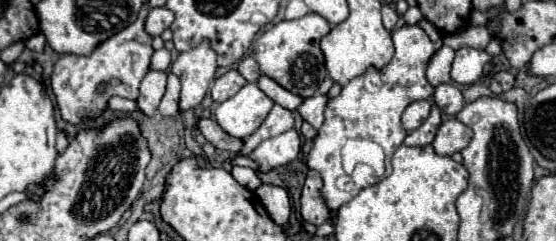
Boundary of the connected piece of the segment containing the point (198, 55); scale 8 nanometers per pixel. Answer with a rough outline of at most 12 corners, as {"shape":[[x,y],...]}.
{"shape":[[209,41],[181,53],[171,73],[181,79],[179,111],[201,105],[215,79]]}

